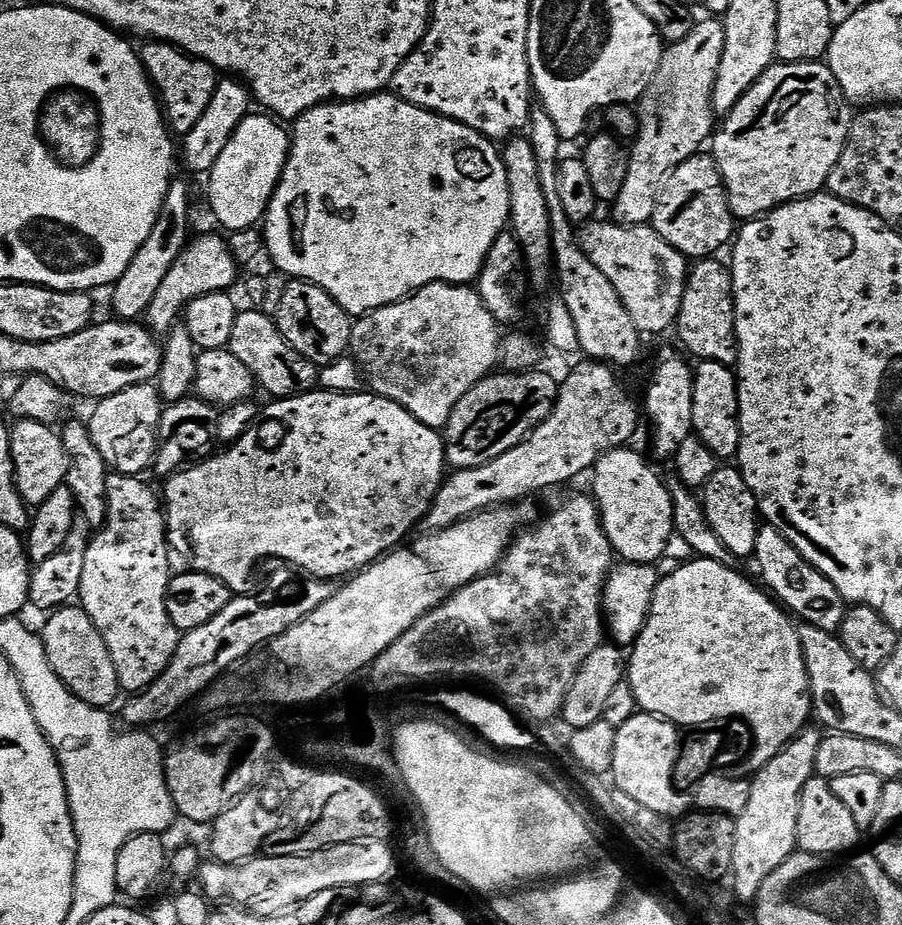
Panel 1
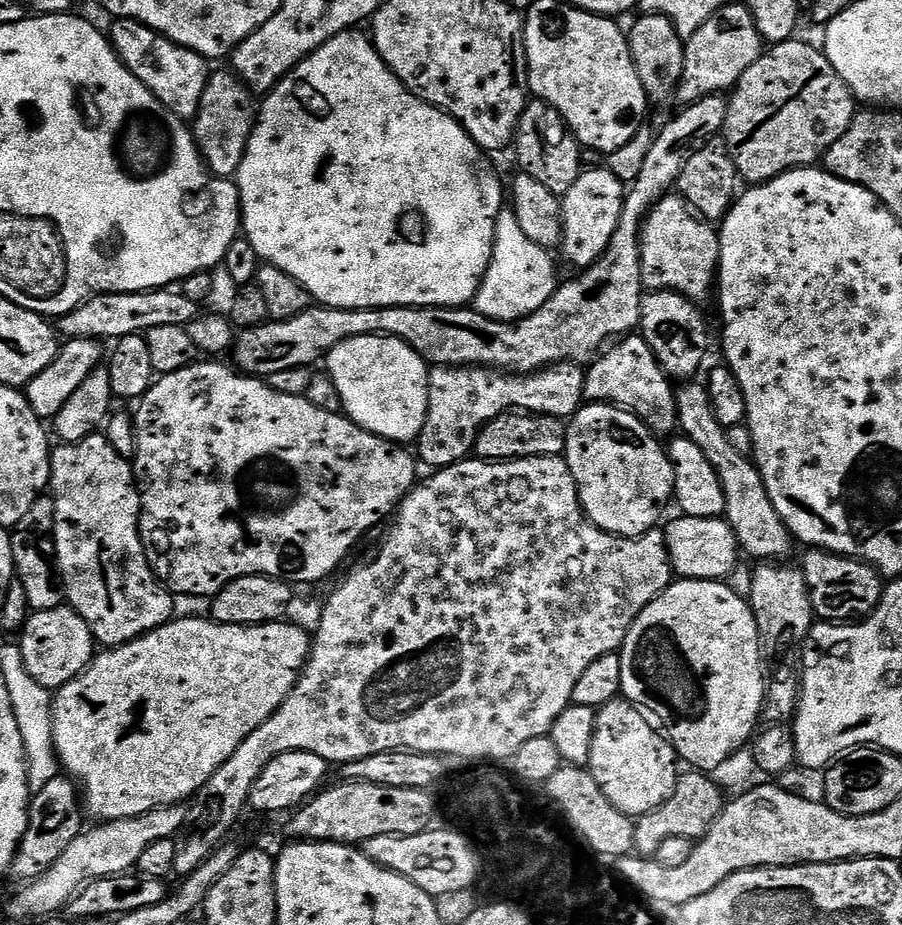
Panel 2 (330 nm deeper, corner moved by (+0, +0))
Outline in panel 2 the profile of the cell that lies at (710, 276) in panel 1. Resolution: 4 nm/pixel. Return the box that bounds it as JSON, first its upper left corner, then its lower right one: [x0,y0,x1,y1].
[640,194,720,302]

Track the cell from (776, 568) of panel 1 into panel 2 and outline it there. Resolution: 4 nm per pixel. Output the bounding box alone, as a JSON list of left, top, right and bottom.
[676,382,794,562]

